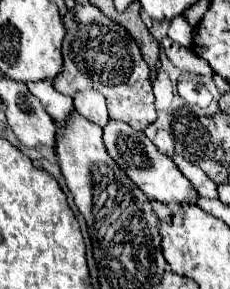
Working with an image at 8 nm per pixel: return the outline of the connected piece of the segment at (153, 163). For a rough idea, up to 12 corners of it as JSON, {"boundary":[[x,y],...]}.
{"boundary":[[119,120],[103,126],[109,156],[153,200],[197,202],[169,156]]}

